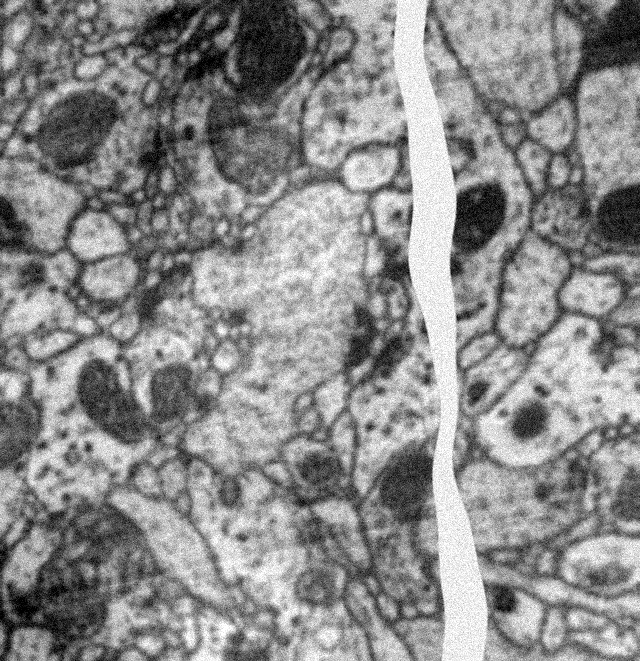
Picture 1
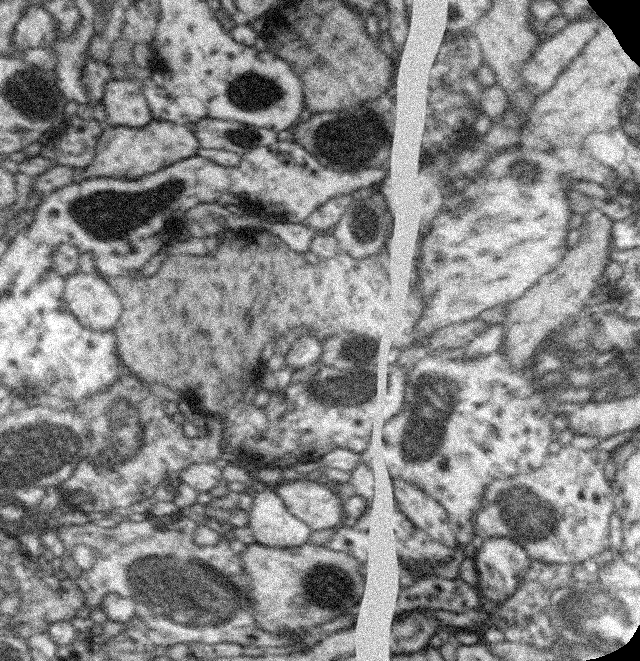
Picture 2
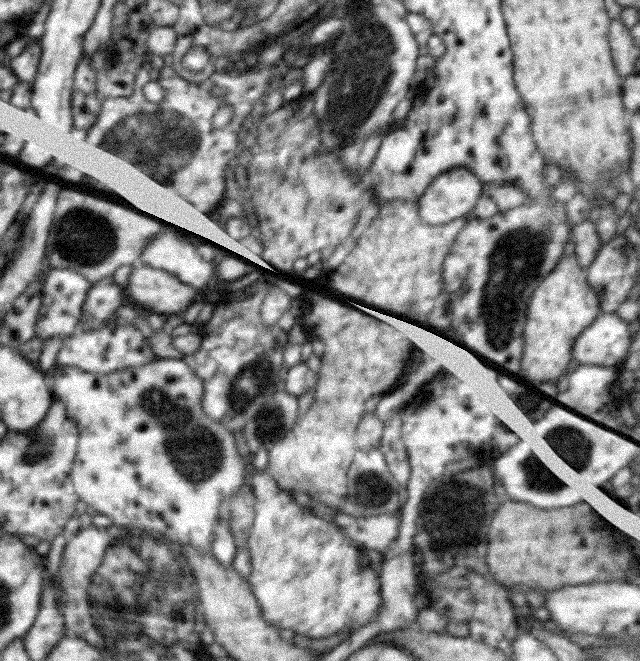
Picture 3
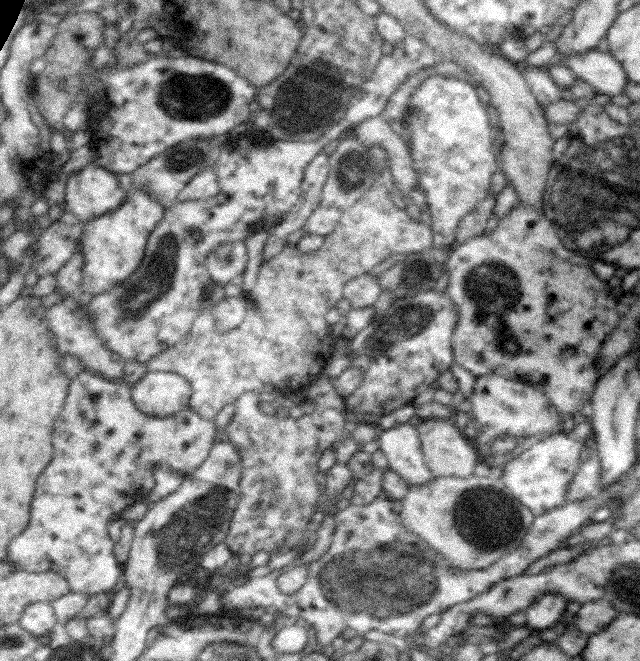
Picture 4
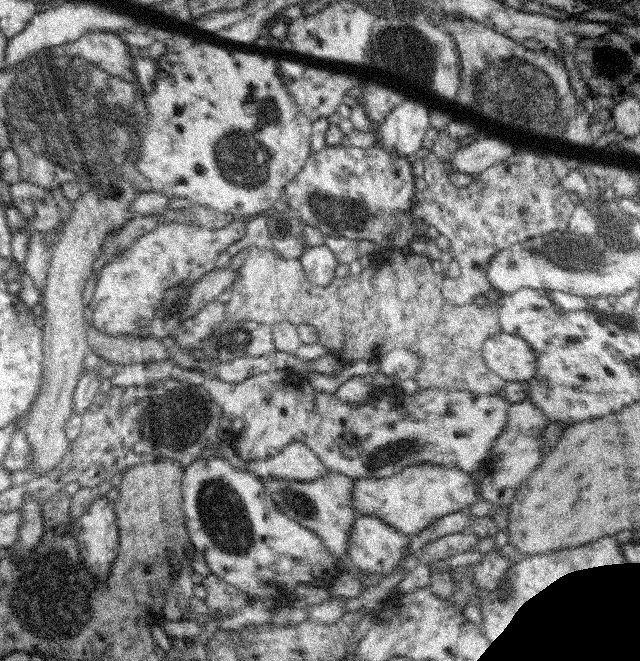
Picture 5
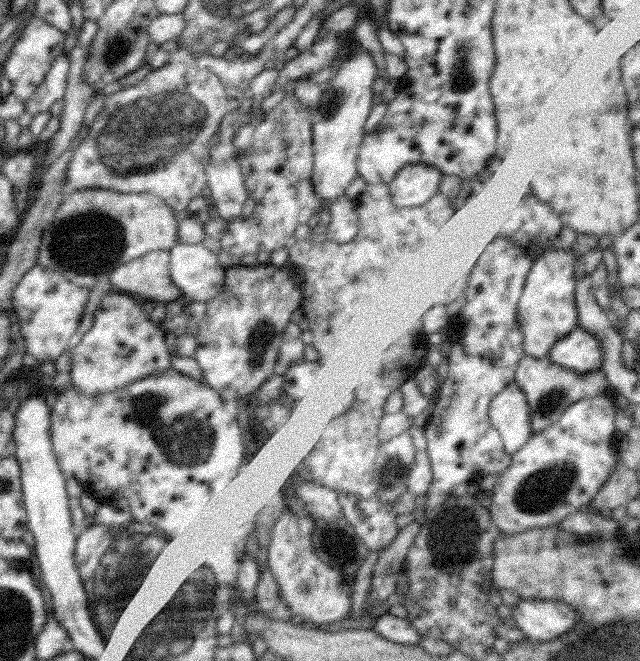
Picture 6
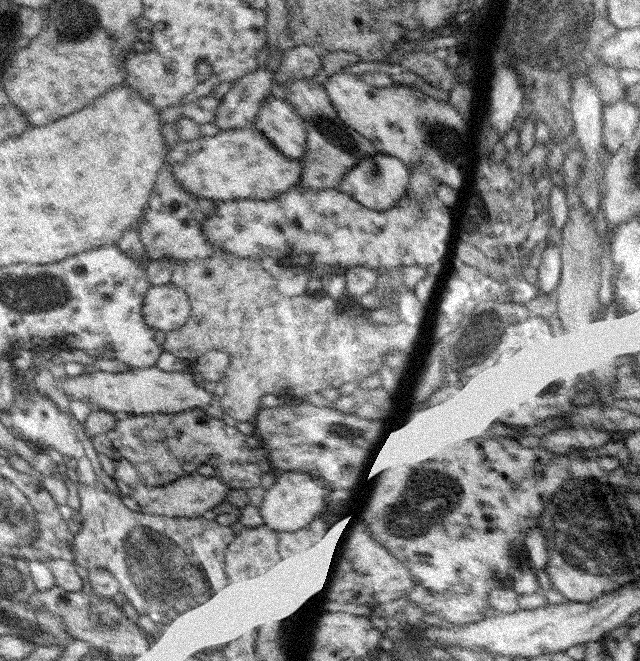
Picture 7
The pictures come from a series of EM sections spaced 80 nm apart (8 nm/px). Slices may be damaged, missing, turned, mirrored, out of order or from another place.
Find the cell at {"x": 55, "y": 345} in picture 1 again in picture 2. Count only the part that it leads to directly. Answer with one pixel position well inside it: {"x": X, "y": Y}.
{"x": 422, "y": 509}

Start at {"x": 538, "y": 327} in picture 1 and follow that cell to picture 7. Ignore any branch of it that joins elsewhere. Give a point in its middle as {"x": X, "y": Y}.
{"x": 246, "y": 163}

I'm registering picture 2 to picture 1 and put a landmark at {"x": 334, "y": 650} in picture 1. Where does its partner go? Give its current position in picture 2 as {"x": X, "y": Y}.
{"x": 574, "y": 127}

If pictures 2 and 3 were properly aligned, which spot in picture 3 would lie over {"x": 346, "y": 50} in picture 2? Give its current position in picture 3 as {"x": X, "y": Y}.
{"x": 541, "y": 560}

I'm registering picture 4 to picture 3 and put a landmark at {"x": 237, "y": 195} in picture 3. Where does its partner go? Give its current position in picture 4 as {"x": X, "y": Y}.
{"x": 320, "y": 506}

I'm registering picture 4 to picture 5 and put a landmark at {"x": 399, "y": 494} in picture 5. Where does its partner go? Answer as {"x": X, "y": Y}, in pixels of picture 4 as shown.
{"x": 129, "y": 242}

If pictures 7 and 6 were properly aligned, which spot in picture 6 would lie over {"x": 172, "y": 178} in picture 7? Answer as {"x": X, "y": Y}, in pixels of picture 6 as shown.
{"x": 551, "y": 238}

